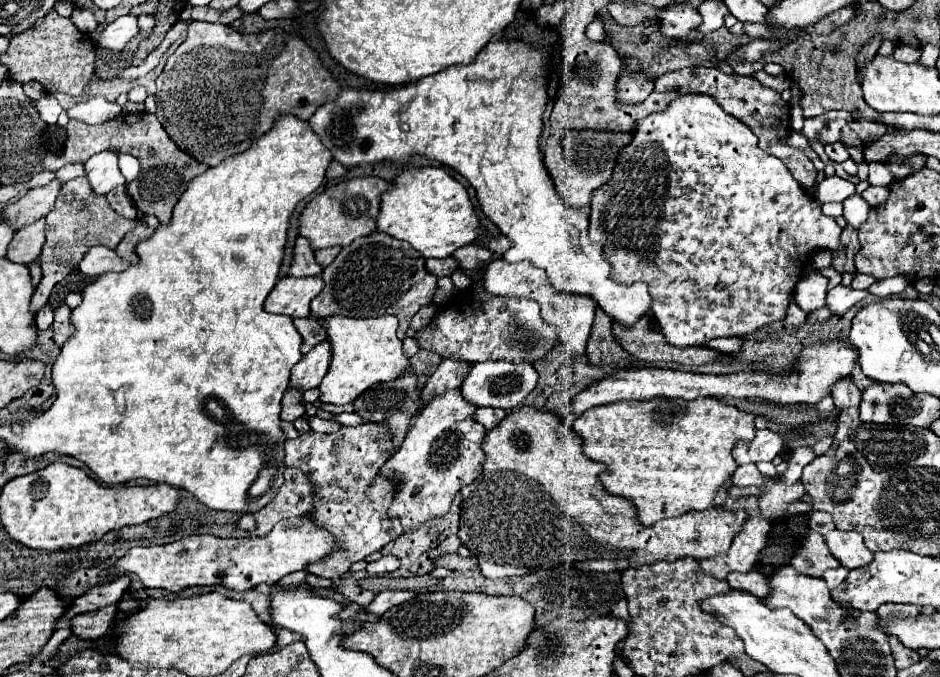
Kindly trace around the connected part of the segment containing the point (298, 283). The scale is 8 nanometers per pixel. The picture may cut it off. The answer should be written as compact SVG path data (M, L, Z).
M282 277L268 295L264 309L290 317L308 317L310 301L324 289L322 277Z

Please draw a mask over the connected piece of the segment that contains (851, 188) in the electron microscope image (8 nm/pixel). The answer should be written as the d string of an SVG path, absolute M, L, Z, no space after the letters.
M830 175L830 177L824 177L820 183L814 185L814 195L820 203L832 203L832 201L838 201L842 203L846 197L854 195L856 193L856 185L848 179L842 179L838 175Z

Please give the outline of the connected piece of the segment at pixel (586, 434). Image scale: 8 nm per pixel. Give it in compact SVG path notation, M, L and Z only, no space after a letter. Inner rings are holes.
M654 397L648 401L618 401L592 407L574 421L574 431L584 439L584 453L594 461L608 465L608 471L600 475L604 489L612 495L630 499L638 507L640 523L654 525L666 517L680 517L688 511L704 511L712 507L718 489L738 467L732 449L736 443L748 443L756 437L758 429L754 423L756 415L726 405L714 397L698 401Z

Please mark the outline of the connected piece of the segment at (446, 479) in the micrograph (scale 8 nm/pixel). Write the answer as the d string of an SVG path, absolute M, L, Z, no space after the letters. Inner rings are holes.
M460 389L434 395L430 403L420 409L420 415L406 433L402 447L382 467L380 475L396 473L400 479L400 487L388 515L400 517L404 533L416 529L428 519L444 515L454 495L482 473L482 441L486 429L472 419L474 411L476 405L472 407L472 403L460 395Z

